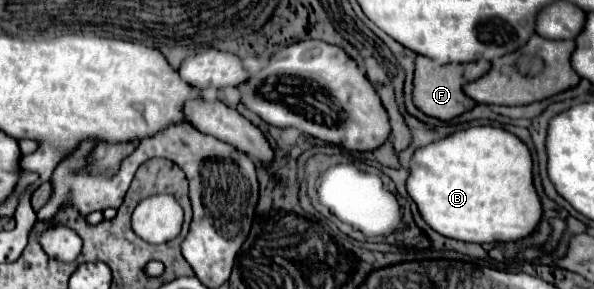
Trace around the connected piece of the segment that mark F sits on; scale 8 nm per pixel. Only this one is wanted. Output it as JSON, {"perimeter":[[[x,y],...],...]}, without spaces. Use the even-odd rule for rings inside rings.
{"perimeter":[[[416,56],[414,60],[414,106],[426,116],[434,116],[438,120],[452,120],[454,116],[476,106],[472,98],[462,92],[462,86],[474,78],[480,78],[490,66],[486,60],[466,62],[466,64],[438,64],[426,56]]]}

